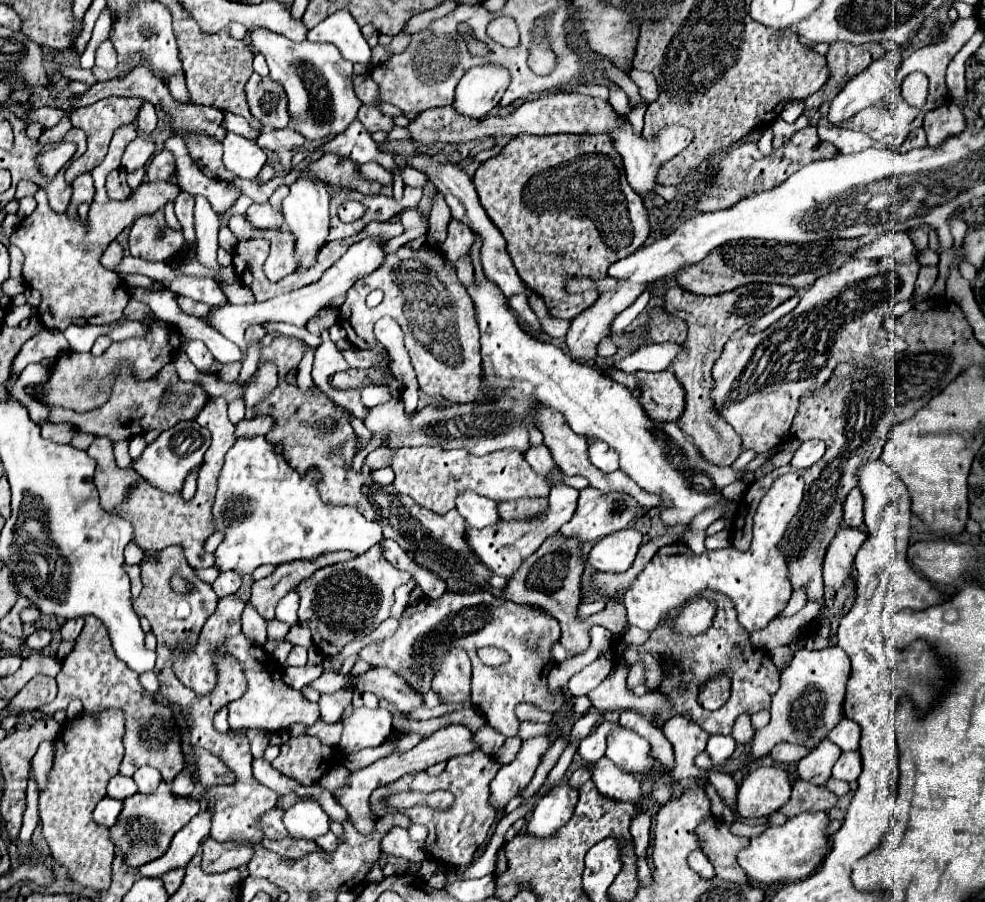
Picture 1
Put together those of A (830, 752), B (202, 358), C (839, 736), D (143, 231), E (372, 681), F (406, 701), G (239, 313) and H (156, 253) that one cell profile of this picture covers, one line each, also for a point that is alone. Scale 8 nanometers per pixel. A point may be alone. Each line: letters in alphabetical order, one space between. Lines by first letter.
A
B
C
D H
E F
G

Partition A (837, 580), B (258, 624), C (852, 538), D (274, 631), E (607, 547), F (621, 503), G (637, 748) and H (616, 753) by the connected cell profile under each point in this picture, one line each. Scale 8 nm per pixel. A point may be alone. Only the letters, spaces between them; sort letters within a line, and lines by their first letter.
A C
B
D
E
F
G H

